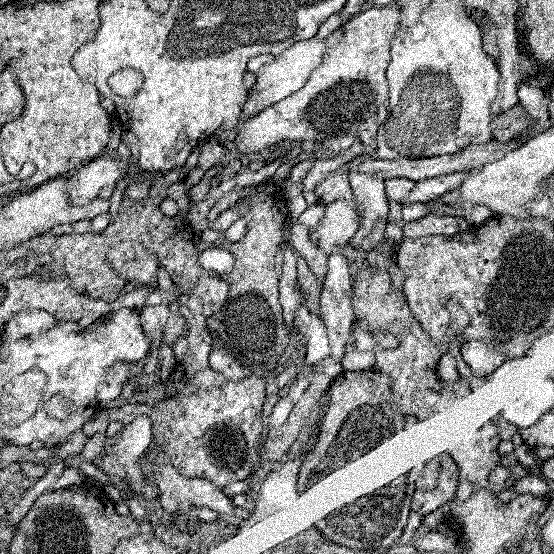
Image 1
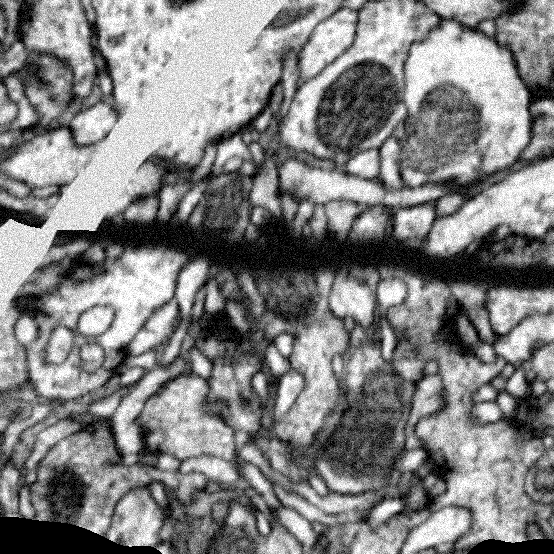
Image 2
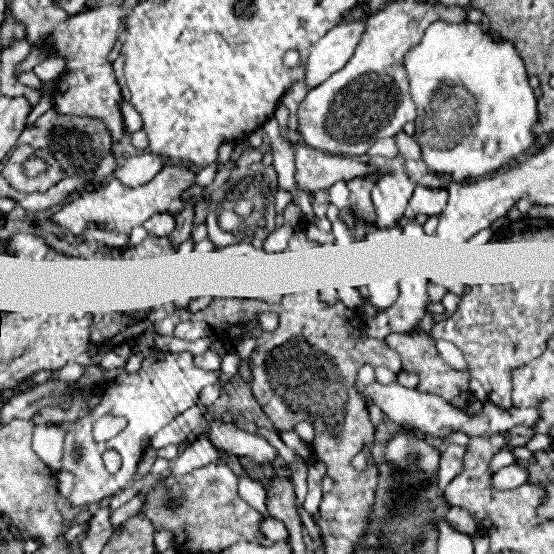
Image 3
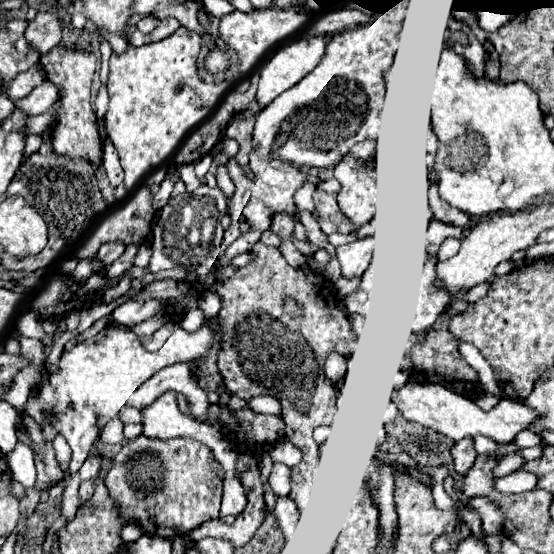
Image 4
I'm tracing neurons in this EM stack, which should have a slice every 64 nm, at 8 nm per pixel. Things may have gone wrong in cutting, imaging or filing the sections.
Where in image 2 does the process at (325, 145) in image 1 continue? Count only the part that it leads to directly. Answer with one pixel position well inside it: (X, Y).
(365, 165)

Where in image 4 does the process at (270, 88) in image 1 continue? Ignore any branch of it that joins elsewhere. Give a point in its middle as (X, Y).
(288, 66)

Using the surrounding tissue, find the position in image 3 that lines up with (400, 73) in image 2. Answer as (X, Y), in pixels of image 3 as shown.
(399, 74)

